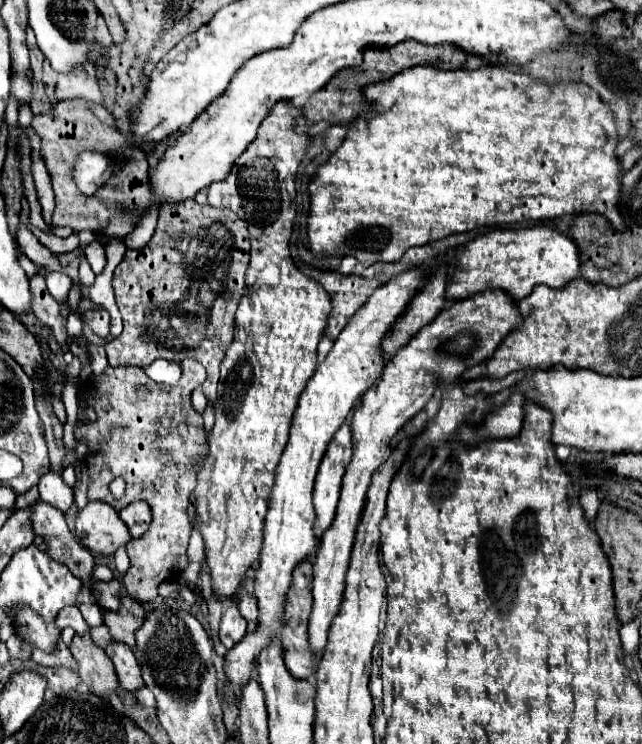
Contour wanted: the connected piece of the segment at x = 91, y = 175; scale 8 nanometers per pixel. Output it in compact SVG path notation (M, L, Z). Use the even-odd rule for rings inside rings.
M81 152L73 166L73 182L85 196L93 196L99 186L111 178L111 160L101 152Z

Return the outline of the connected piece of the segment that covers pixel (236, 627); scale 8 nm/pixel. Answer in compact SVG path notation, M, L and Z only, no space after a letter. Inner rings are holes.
M235 604L229 606L227 612L225 612L223 618L221 618L221 628L219 628L219 638L221 638L221 642L225 644L225 648L231 650L237 642L243 640L245 632L247 632L247 622L245 622L245 618L239 614L239 610L237 610Z

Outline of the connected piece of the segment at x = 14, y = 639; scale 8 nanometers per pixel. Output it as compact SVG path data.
M13 634L6 642L11 658L19 660L28 660L32 654L32 648L20 637Z

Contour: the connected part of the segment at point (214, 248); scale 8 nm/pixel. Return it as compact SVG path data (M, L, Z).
M195 200L181 202L179 206L165 204L159 212L159 222L153 238L139 250L127 250L121 264L113 274L115 300L123 318L123 332L119 338L107 342L109 366L147 366L159 358L157 336L185 336L179 346L163 346L163 358L193 358L207 370L203 390L209 402L217 398L219 364L227 346L233 342L235 310L245 290L245 270L249 264L249 232L247 224L231 210L201 206Z

